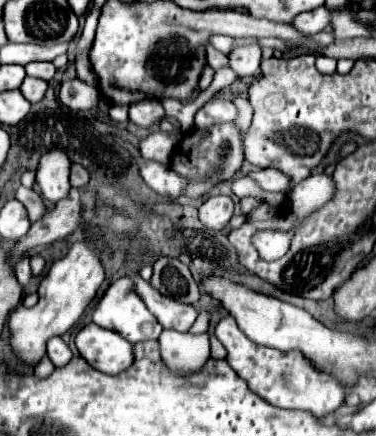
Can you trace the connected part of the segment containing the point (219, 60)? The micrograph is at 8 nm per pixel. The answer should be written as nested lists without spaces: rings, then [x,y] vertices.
[[[208,48],[206,54],[208,54],[208,64],[210,64],[210,68],[214,68],[214,70],[228,68],[228,56],[224,56],[222,52],[216,52],[214,48]]]

